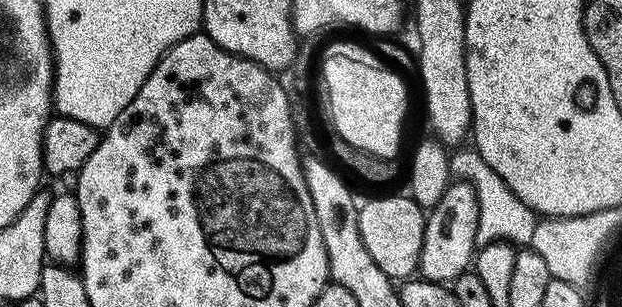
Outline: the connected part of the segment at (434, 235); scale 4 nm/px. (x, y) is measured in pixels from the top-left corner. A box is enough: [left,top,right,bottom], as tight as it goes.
[418,187,480,283]

